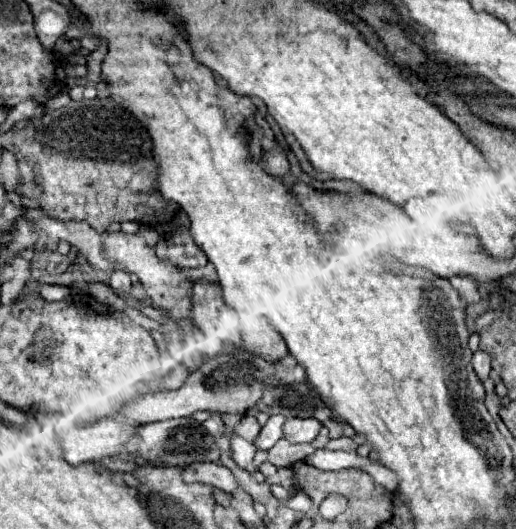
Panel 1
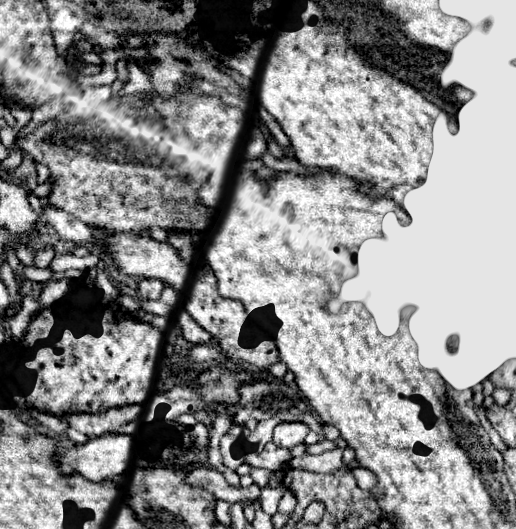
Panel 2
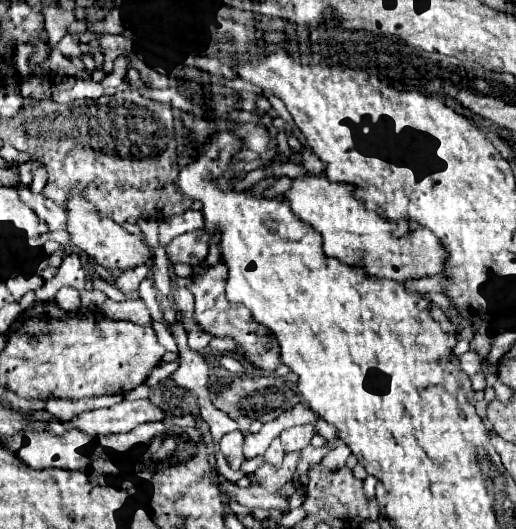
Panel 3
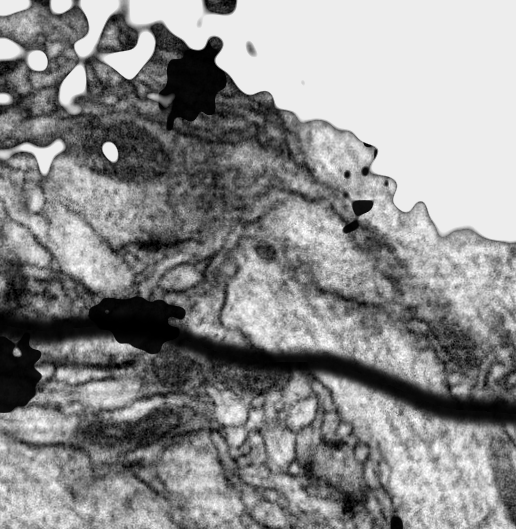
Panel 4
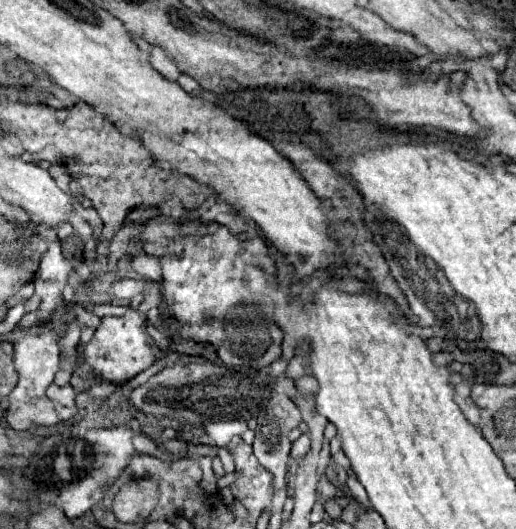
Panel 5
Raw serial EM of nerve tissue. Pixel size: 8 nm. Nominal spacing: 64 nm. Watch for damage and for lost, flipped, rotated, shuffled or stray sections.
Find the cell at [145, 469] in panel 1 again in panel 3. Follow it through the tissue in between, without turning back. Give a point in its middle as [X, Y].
[186, 506]

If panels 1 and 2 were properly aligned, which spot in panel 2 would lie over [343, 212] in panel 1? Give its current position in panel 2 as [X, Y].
[329, 199]

